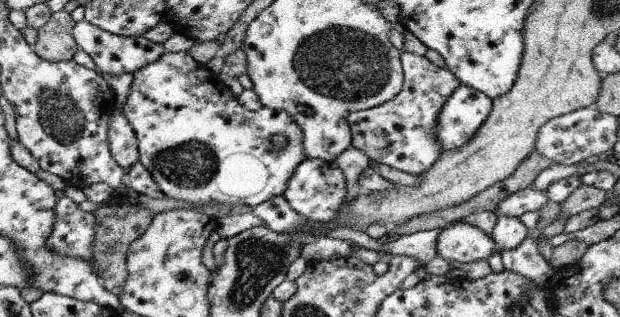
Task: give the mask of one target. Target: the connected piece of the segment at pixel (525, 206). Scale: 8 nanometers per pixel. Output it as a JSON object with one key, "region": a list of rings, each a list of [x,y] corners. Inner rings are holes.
{"region":[[[530,187],[506,197],[492,212],[496,217],[506,215],[519,218],[523,213],[540,210],[548,201],[545,191],[536,191]]]}

